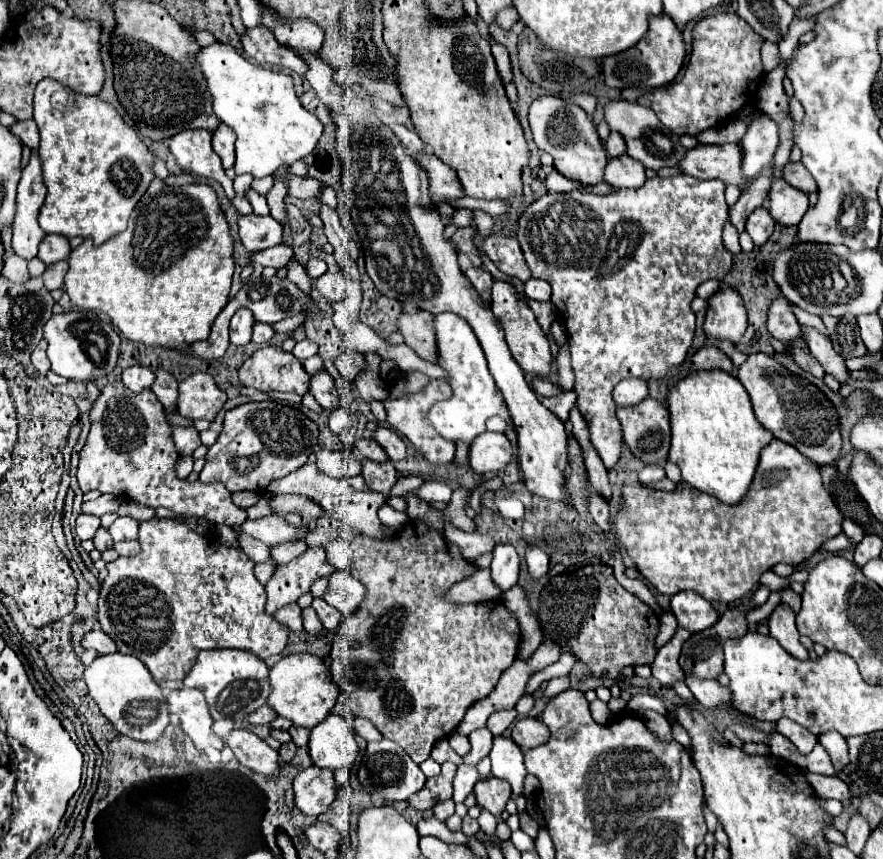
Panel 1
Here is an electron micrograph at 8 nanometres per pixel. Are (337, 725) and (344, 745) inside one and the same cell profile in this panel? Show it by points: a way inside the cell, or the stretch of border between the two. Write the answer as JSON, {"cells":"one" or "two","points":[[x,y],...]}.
{"cells":"one","points":[[341,737]]}

